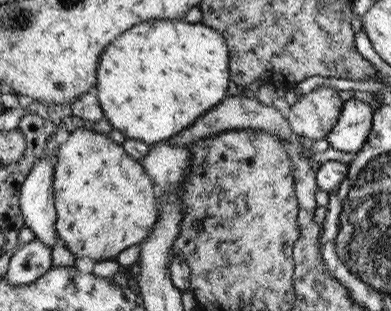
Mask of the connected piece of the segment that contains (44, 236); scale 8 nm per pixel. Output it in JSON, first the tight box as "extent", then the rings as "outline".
{"extent":[20,155,59,246],"outline":[[[42,155],[37,159],[20,190],[20,209],[24,227],[28,227],[36,239],[46,246],[59,243],[56,233],[56,211],[54,211],[54,167],[57,155]]]}

